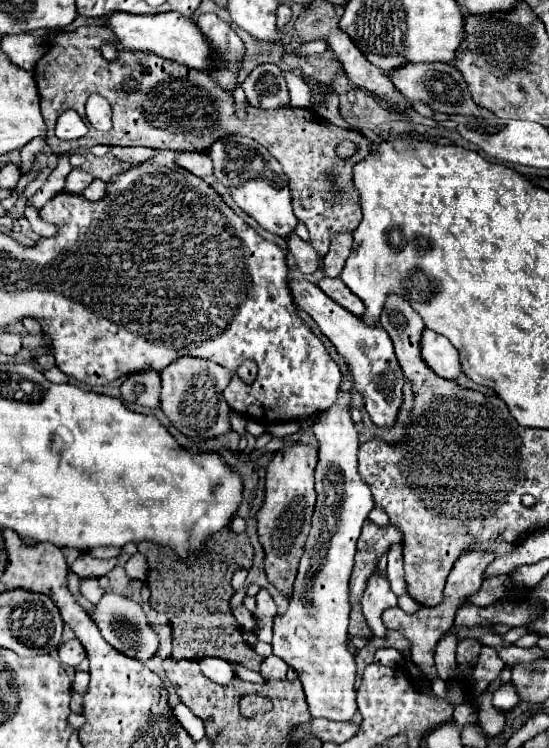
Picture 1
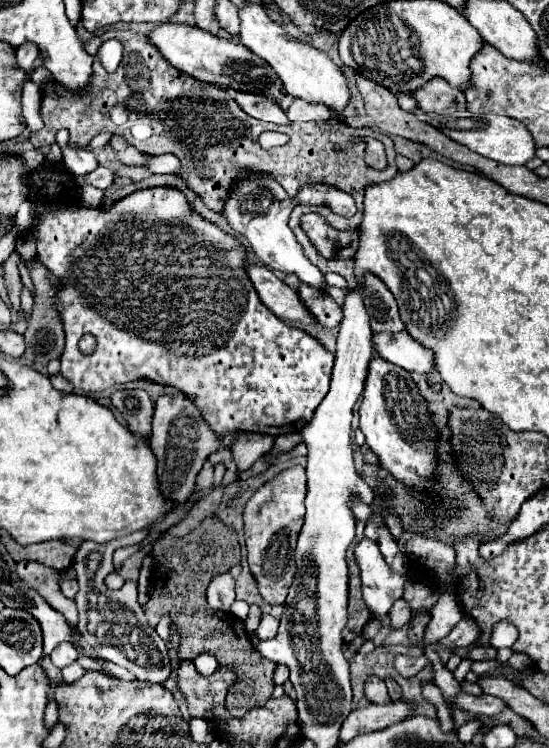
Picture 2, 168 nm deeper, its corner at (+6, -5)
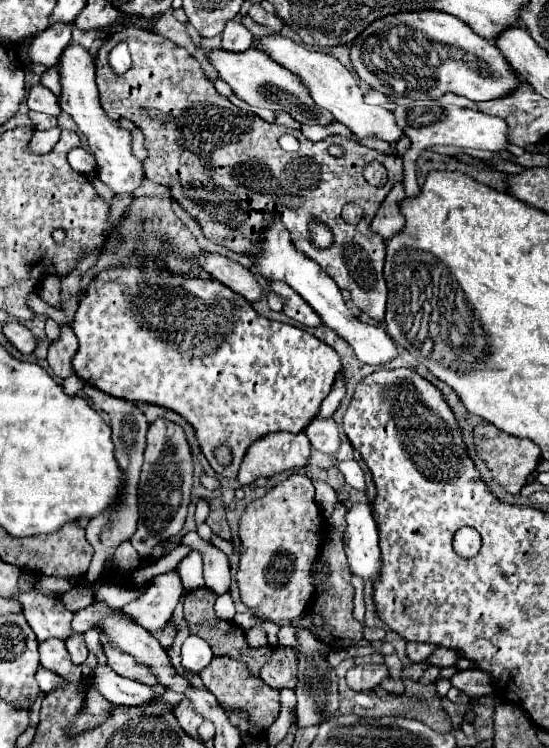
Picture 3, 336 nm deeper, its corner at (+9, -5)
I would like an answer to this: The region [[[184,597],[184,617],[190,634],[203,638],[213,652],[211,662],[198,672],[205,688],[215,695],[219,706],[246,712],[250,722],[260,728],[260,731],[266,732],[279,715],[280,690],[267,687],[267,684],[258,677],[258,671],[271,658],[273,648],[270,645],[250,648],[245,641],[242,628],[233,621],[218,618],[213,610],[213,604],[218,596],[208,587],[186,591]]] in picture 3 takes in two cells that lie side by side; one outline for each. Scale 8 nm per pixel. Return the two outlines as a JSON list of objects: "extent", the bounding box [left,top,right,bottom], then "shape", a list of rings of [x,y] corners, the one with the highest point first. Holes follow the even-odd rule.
[{"extent":[184,587,273,675],"shape":[[[208,587],[198,588],[198,590],[186,591],[184,593],[184,617],[187,620],[190,634],[203,638],[208,642],[213,652],[213,657],[228,656],[231,659],[242,661],[247,665],[249,672],[258,675],[260,667],[263,667],[271,658],[273,648],[266,645],[260,648],[250,648],[245,641],[245,633],[235,622],[222,620],[215,615],[213,604],[218,597],[215,592],[209,590]]]},{"extent":[198,656,280,732],"shape":[[[228,656],[213,657],[198,674],[207,691],[217,698],[219,706],[246,712],[250,717],[250,722],[260,728],[260,731],[266,732],[279,715],[280,690],[267,687],[258,675],[249,672],[247,665],[242,661]]]}]

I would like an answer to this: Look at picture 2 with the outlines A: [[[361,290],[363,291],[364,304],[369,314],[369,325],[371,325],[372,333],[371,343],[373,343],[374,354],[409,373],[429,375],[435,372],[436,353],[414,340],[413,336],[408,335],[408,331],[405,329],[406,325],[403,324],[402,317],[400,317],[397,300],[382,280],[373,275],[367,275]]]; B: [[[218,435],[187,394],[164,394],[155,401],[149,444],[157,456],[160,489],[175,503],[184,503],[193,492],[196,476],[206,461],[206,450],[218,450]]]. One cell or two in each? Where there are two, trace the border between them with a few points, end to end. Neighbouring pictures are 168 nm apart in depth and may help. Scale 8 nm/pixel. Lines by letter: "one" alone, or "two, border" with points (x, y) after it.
A: two, border (404, 330), (396, 333), (374, 332), (372, 334)
B: one

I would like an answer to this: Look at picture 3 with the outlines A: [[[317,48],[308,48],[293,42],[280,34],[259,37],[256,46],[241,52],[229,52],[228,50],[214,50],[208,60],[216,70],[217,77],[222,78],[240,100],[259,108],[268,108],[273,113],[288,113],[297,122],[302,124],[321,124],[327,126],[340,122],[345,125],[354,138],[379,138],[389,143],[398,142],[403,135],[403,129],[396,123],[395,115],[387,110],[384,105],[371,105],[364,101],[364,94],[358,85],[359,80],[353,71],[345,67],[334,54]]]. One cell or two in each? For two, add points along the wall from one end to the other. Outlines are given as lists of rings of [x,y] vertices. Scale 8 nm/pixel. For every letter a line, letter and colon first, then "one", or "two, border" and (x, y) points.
A: two, border (256, 46), (292, 71), (305, 85), (314, 103), (319, 108), (327, 110), (336, 121)

